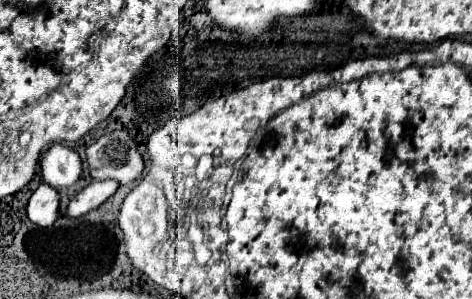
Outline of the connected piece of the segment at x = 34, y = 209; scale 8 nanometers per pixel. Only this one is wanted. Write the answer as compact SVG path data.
M42 183L28 199L26 215L38 227L52 227L52 223L58 217L58 203L60 203L58 191Z

